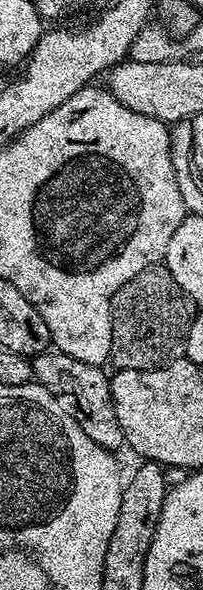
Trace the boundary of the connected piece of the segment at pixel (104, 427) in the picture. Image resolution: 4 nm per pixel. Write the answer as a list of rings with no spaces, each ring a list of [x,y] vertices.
[[[53,348],[47,350],[45,354],[34,355],[32,361],[34,363],[34,381],[39,386],[48,388],[48,392],[63,399],[67,407],[76,411],[80,428],[84,428],[84,432],[88,432],[88,436],[92,436],[92,440],[96,440],[96,444],[100,444],[105,450],[111,452],[123,449],[124,439],[120,420],[116,420],[116,408],[110,391],[111,375],[105,374],[107,371],[103,367],[84,364]]]

